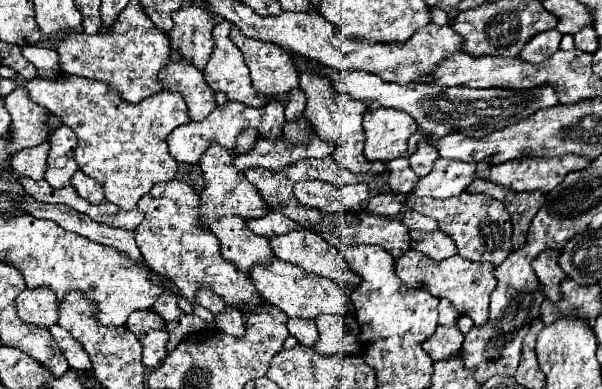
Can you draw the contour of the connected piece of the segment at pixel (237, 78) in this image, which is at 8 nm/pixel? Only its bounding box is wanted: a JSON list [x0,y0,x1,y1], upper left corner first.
[203,21,289,107]

